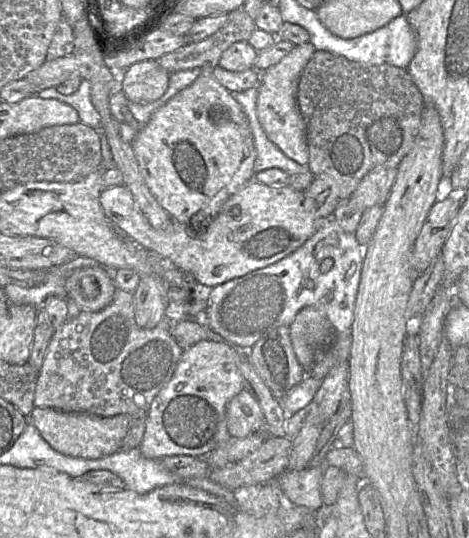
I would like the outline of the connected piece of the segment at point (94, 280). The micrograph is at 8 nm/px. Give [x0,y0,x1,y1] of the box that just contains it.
[65,265,116,312]

